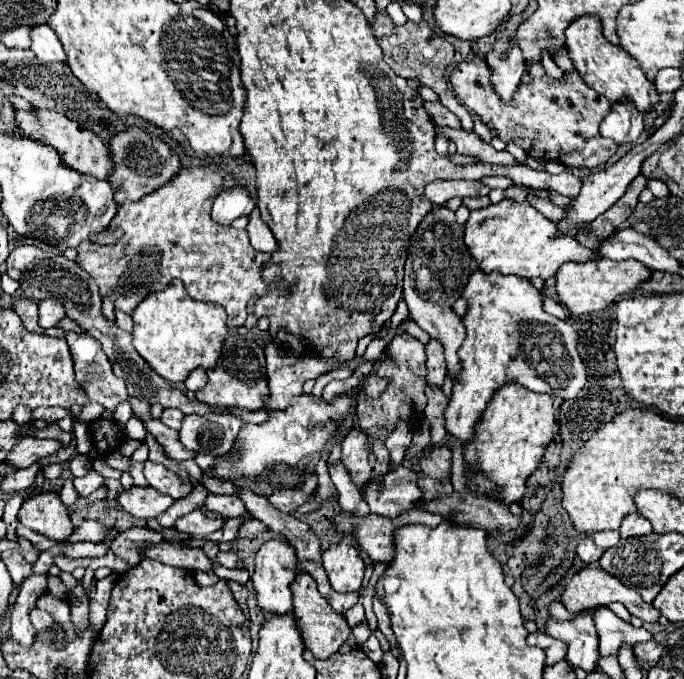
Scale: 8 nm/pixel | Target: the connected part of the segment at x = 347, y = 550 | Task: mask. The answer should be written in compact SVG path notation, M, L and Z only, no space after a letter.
M339 542L323 554L323 566L335 592L357 592L361 588L365 562L351 542Z

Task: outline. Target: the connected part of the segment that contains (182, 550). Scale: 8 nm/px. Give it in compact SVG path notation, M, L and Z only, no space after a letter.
M159 542L157 546L149 546L149 550L145 550L145 558L187 570L211 570L211 560L201 548L185 548L183 544Z

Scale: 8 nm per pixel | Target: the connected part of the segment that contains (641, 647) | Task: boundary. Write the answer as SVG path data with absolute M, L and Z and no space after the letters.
M657 640L637 644L633 650L635 650L637 660L645 660L645 662L657 662L661 658L661 654L663 654L663 646Z

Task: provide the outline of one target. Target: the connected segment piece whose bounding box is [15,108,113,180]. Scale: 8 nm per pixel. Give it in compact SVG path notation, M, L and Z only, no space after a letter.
M35 108L35 114L29 114L27 110L17 110L15 122L17 122L17 128L23 134L23 138L41 142L45 146L53 146L57 150L57 154L61 154L61 162L65 162L65 166L69 166L81 174L103 180L113 170L113 162L109 158L107 146L101 142L101 138L97 134L93 134L93 130L83 128L83 124L79 124L77 120L69 120L53 110Z

